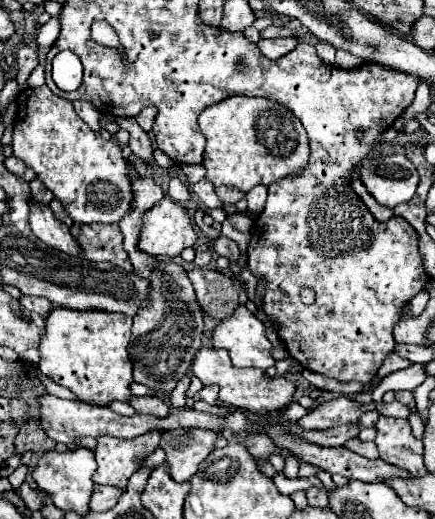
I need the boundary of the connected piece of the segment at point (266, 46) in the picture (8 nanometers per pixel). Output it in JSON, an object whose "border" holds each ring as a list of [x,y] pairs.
{"border":[[[280,37],[280,39],[260,39],[258,47],[268,59],[278,59],[290,53],[298,45],[296,37]]]}

